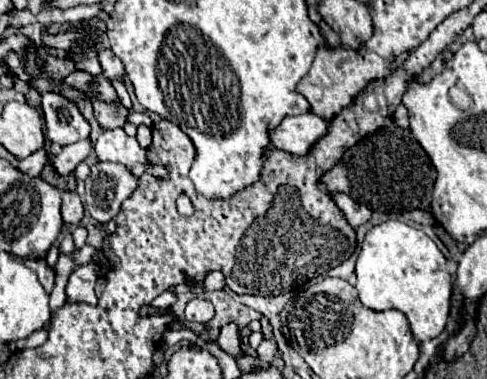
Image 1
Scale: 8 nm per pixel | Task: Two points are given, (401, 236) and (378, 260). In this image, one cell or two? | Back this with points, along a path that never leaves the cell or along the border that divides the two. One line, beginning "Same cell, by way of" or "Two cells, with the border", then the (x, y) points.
Same cell, by way of (392, 247)

